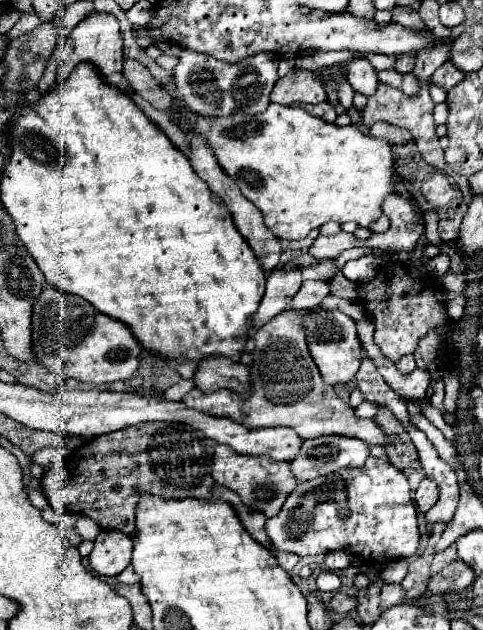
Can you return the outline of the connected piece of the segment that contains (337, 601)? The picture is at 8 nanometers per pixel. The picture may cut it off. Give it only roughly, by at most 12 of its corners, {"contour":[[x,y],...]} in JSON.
{"contour":[[336,593],[330,611],[348,613],[358,605],[356,597]]}

